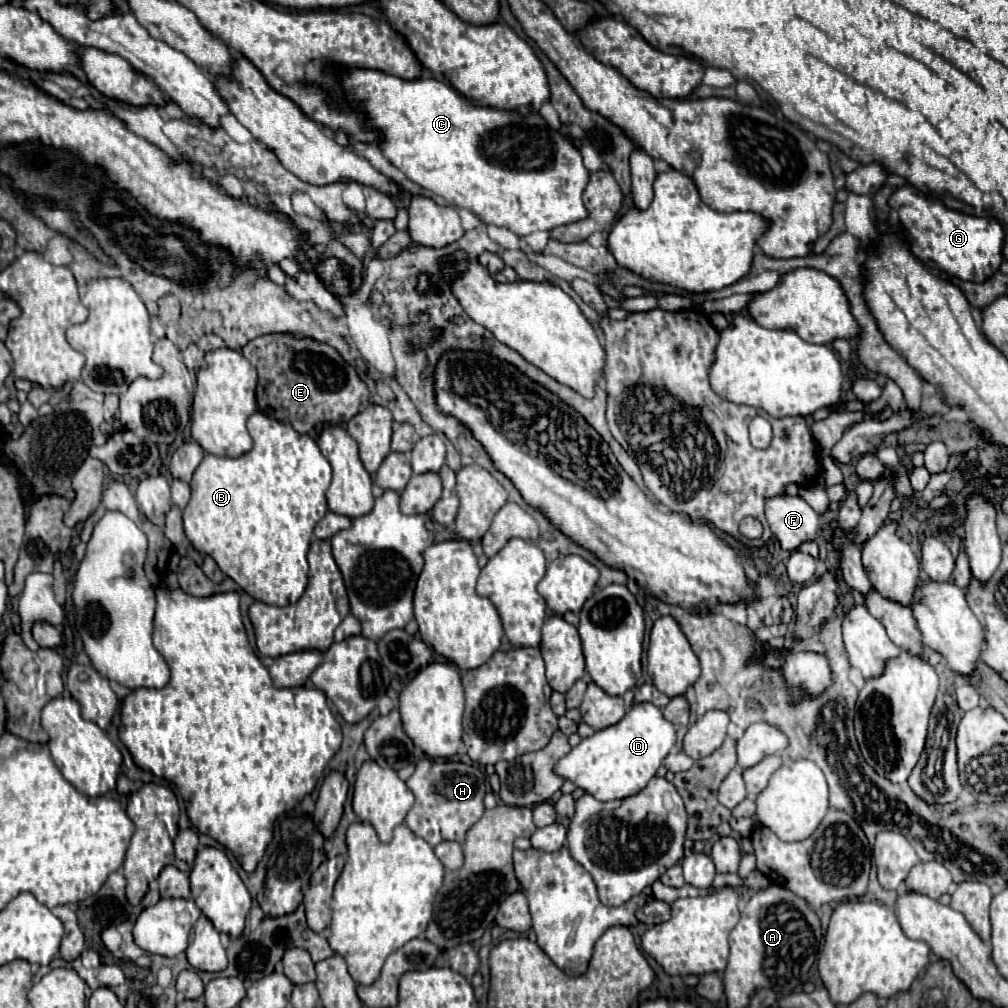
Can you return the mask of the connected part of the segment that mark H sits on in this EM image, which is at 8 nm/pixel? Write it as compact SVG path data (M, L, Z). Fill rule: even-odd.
M420 759L414 773L406 779L406 785L416 797L416 803L406 815L406 825L432 847L442 841L464 843L466 831L484 813L486 775L478 765L466 765L448 759Z

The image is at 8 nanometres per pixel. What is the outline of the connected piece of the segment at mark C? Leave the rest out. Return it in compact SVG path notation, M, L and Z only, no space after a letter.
M348 71L348 73L342 73L342 87L346 89L348 97L352 101L358 101L360 103L360 111L364 111L366 115L366 123L372 125L372 127L380 127L380 131L384 131L384 143L380 143L380 151L384 153L384 157L394 165L398 167L410 181L418 183L420 187L424 187L426 191L430 191L434 197L442 199L444 203L452 205L452 207L458 207L458 209L466 209L470 213L474 213L482 223L492 223L492 225L498 225L498 227L506 227L510 229L512 233L520 235L520 237L526 237L534 231L552 231L554 227L560 227L560 225L568 225L568 223L574 223L574 221L580 221L588 215L584 203L582 203L582 191L588 183L588 171L584 169L584 163L582 163L582 155L580 151L572 145L572 141L568 137L564 137L562 131L550 127L540 113L530 113L530 115L516 115L516 113L508 113L508 111L500 111L500 109L494 109L494 107L476 107L472 105L468 99L464 99L458 91L454 91L450 85L438 81L438 79L430 79L430 77L422 77L418 81L404 81L404 79L398 79L394 75L388 75L388 73L382 73L382 71Z

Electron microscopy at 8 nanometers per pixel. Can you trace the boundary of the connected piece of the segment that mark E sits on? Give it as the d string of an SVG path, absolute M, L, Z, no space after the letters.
M262 335L242 347L242 355L258 371L256 401L258 409L282 423L310 433L322 425L346 425L352 415L368 407L370 391L340 353L312 339L294 339L292 335Z

